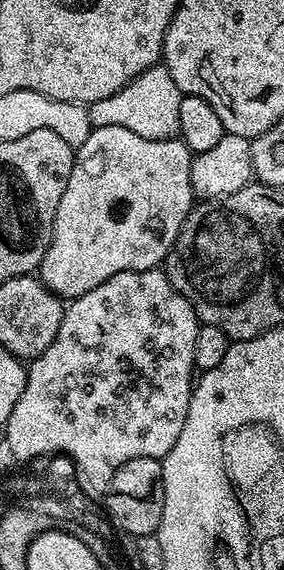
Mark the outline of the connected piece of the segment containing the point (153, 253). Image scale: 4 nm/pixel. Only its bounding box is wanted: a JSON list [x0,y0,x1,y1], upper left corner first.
[39,126,195,300]

